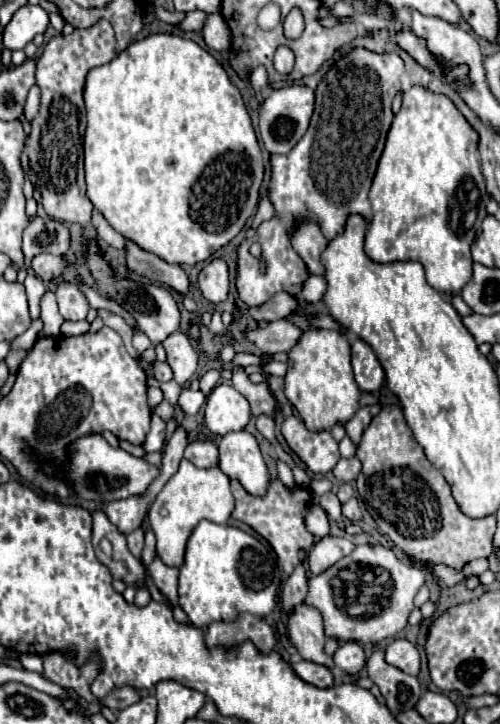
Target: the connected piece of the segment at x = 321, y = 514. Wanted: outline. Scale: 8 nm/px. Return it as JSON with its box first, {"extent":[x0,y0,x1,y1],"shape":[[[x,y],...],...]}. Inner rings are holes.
{"extent":[305,506,329,540],"shape":[[[309,506],[305,514],[305,528],[313,534],[315,540],[321,540],[329,534],[329,518],[321,506]]]}

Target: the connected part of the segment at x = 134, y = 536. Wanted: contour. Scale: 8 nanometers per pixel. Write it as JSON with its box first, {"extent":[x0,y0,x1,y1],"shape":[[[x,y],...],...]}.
{"extent":[127,528,143,558],"shape":[[[137,528],[135,532],[127,536],[127,546],[135,558],[141,556],[141,550],[143,550],[143,530],[141,528]]]}

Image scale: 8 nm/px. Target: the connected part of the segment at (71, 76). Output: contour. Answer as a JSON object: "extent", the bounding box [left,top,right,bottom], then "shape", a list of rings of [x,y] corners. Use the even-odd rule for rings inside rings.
{"extent":[23,20,115,226],"shape":[[[97,20],[91,28],[85,30],[75,30],[69,36],[53,36],[45,48],[43,54],[37,60],[37,70],[35,70],[35,80],[41,88],[41,108],[37,118],[31,122],[33,132],[27,138],[25,144],[25,152],[23,152],[23,168],[25,174],[31,182],[39,182],[39,192],[43,196],[43,208],[45,212],[59,222],[77,222],[81,226],[87,226],[91,220],[91,210],[93,204],[85,194],[85,178],[83,178],[83,134],[79,130],[79,118],[81,118],[81,110],[83,110],[83,86],[85,86],[85,76],[91,68],[95,66],[103,66],[107,62],[111,62],[115,58],[115,34],[113,28],[107,20]]]}

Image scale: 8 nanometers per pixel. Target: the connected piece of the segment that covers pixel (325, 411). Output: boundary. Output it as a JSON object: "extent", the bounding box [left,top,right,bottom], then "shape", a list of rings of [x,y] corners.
{"extent":[285,330,361,432],"shape":[[[307,330],[307,332],[303,332],[297,346],[289,352],[287,366],[289,366],[289,370],[285,376],[285,396],[297,410],[299,418],[305,422],[307,430],[323,432],[323,430],[331,430],[335,424],[345,426],[347,420],[351,420],[351,416],[355,416],[355,412],[359,410],[361,390],[353,378],[351,348],[349,348],[349,340],[345,334],[335,332],[335,330]]]}

